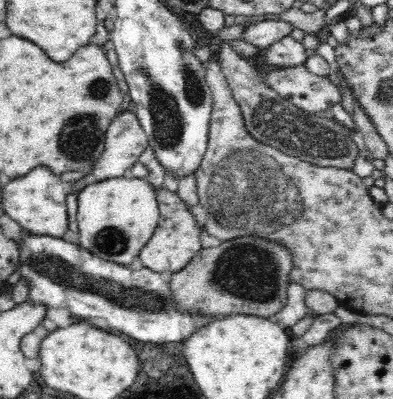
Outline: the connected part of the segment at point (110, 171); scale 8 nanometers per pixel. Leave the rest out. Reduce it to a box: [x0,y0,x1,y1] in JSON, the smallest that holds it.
[68,110,148,195]

